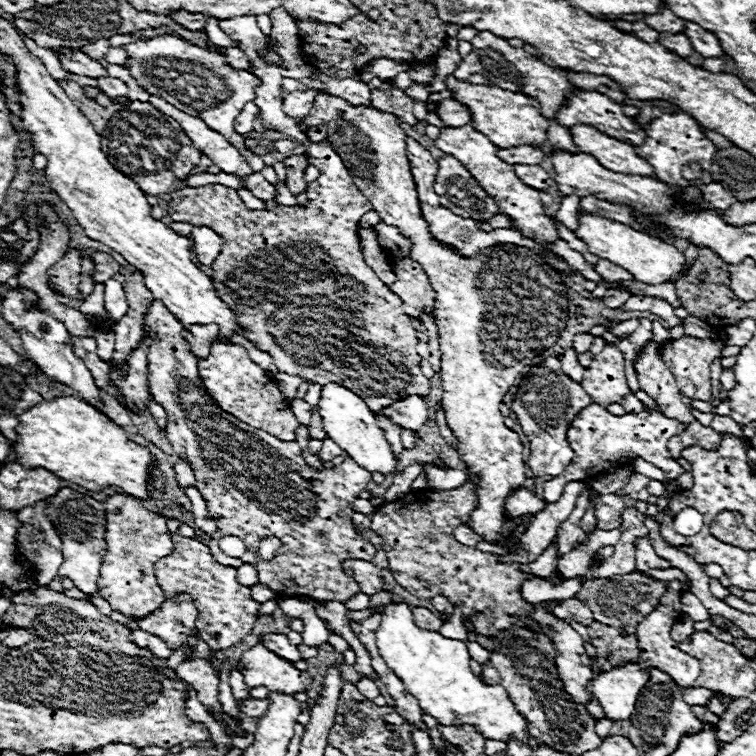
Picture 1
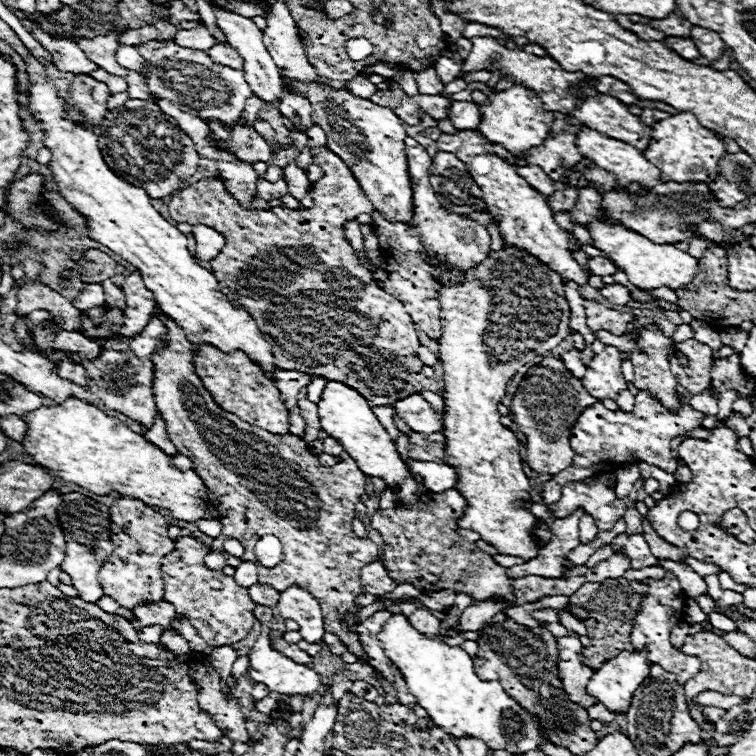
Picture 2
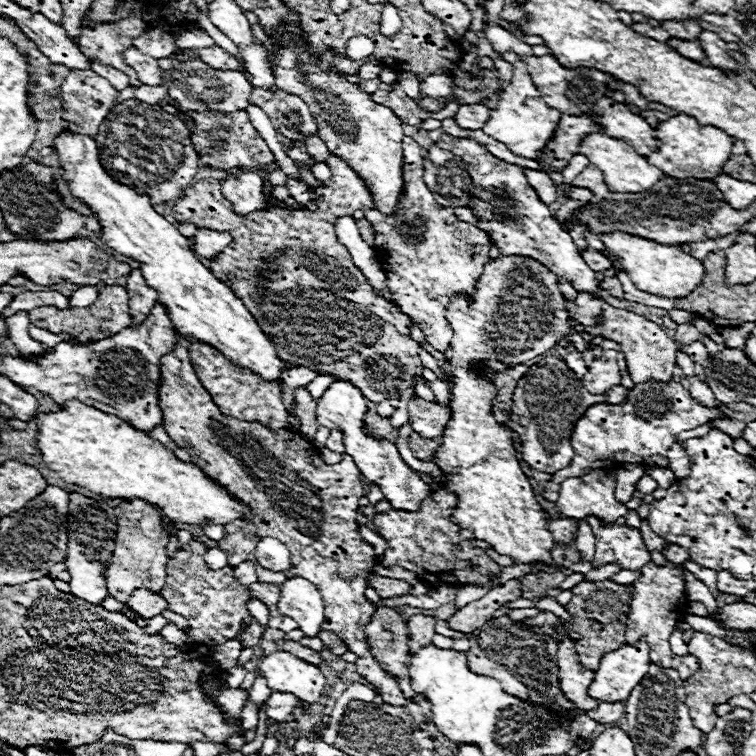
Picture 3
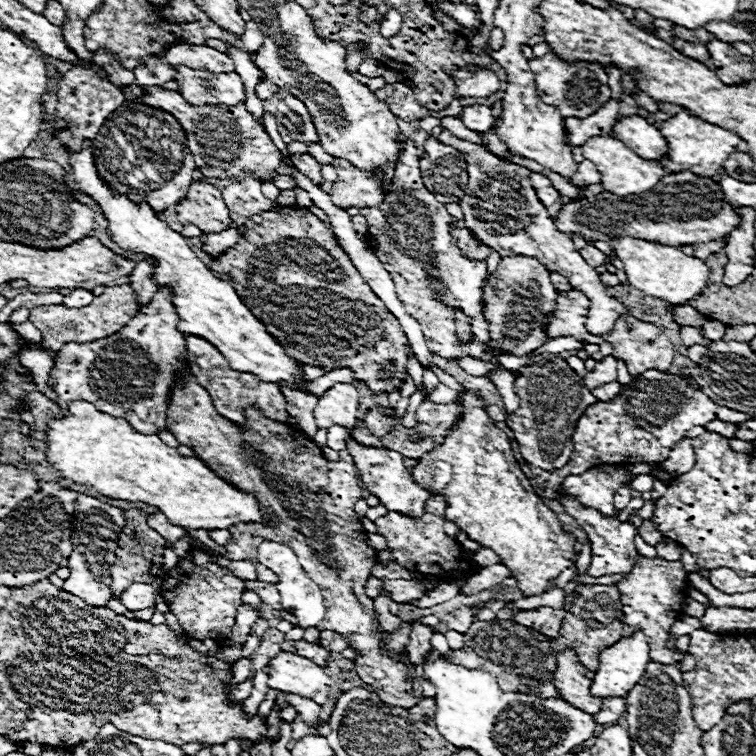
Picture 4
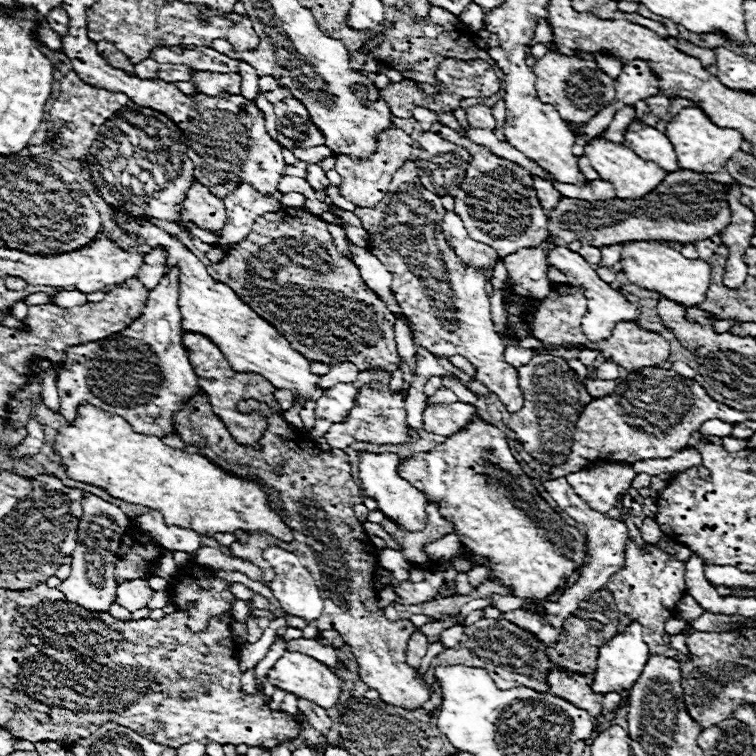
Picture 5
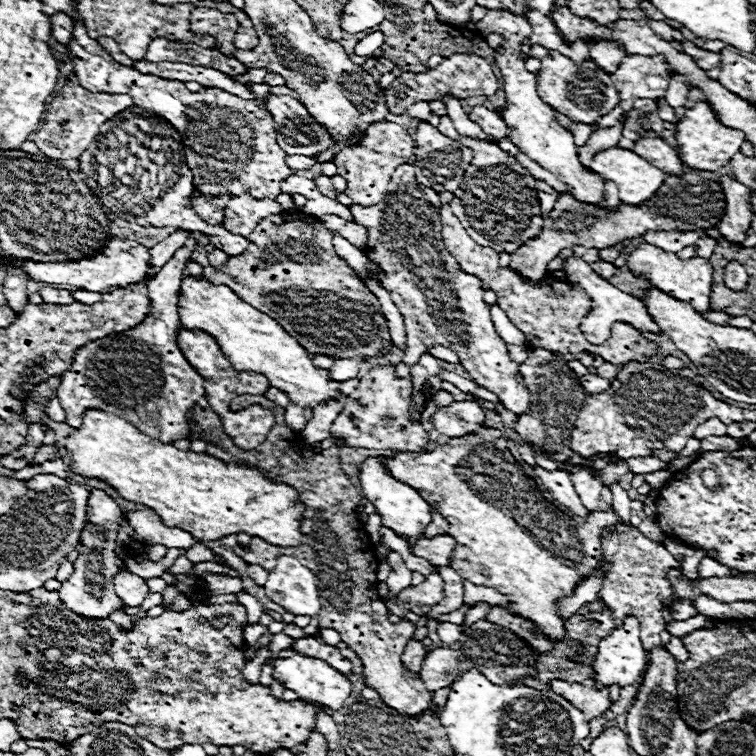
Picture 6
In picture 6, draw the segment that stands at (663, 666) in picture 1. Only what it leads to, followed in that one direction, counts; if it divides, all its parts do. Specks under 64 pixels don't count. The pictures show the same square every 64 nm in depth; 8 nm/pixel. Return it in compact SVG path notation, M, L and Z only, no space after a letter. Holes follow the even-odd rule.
M620 520L616 522L616 532L602 536L602 550L606 576L602 592L596 598L612 610L612 618L618 626L628 614L640 620L640 640L646 644L648 652L656 646L664 646L660 640L660 632L664 630L662 602L672 594L672 588L666 580L666 570L676 568L678 560L674 560L674 556L662 544L648 540L634 526L628 526Z

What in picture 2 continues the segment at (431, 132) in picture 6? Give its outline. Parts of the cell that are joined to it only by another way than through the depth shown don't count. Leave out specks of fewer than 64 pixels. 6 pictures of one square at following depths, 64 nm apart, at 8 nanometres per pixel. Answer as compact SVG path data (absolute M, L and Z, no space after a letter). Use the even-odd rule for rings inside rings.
M436 152L436 156L432 156L432 160L434 160L434 168L436 170L446 170L446 168L466 170L462 160L458 160L456 156L450 156L450 152Z

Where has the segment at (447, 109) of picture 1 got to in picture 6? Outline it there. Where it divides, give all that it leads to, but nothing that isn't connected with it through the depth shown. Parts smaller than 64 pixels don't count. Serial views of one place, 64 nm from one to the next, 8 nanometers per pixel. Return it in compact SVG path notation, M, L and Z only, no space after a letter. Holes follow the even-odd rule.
M476 106L468 118L472 122L476 122L488 136L492 136L494 140L502 140L502 138L508 138L508 126L506 122L492 110L484 108L484 106Z

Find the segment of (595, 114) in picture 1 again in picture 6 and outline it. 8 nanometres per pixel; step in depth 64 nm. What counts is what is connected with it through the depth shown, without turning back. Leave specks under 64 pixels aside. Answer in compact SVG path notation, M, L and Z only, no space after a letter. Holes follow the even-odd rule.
M642 136L636 142L634 152L638 152L638 156L642 156L644 160L650 160L650 164L666 172L666 176L684 174L684 164L680 162L678 154L660 136Z

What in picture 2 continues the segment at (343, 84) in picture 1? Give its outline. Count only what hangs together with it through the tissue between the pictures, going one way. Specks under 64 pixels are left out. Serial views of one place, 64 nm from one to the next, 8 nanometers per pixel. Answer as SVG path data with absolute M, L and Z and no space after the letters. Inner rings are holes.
M360 74L348 82L346 86L352 94L358 94L358 96L364 96L364 98L370 98L374 92L376 92L376 84L372 84L368 78L362 78Z

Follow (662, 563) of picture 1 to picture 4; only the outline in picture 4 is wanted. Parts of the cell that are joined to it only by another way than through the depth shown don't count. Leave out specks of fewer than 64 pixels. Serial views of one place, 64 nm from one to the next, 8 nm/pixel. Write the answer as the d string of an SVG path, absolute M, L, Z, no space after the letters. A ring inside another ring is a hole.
M562 492L556 494L556 500L588 534L588 540L590 540L590 546L592 546L592 562L590 562L590 568L586 570L588 576L600 578L600 576L606 576L606 574L630 572L630 568L634 564L634 556L636 556L636 546L634 546L636 528L630 522L620 522L618 518L602 516L598 510L578 504L578 500L574 500L572 496L562 496Z

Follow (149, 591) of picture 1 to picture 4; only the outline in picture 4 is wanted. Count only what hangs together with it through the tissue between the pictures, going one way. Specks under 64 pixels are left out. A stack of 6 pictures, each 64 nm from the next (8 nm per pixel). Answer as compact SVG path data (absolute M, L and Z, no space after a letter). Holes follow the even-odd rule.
M128 510L128 512L124 512L124 516L126 516L126 526L122 528L120 540L118 540L118 550L116 550L118 560L110 568L112 590L114 590L116 598L130 584L134 584L134 582L150 584L154 578L158 578L162 574L162 554L164 554L164 544L166 544L164 538L146 524L146 514L144 512Z

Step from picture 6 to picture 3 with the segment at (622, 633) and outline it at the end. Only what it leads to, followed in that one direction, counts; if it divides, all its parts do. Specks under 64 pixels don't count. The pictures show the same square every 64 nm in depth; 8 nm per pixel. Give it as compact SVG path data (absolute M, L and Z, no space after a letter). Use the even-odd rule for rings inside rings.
M638 640L638 644L624 644L618 650L606 652L600 660L600 668L596 670L588 694L602 702L626 700L632 688L648 672L648 652L650 648L646 640Z

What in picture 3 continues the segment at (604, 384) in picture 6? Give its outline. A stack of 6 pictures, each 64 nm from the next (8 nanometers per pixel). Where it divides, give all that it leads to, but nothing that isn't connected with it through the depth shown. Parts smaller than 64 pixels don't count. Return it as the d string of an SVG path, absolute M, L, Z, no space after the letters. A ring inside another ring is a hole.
M616 386L616 388L610 388L608 392L604 392L602 396L606 398L606 402L610 402L610 404L618 404L618 402L624 402L624 400L626 400L626 394L628 394L628 388L624 388L624 386Z

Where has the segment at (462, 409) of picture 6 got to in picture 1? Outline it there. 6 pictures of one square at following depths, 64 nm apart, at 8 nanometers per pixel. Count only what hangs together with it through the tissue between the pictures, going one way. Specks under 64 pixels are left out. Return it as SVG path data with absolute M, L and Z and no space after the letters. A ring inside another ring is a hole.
M408 396L404 400L394 402L392 406L382 408L384 416L388 416L394 424L410 430L420 430L428 422L428 406L422 396Z

